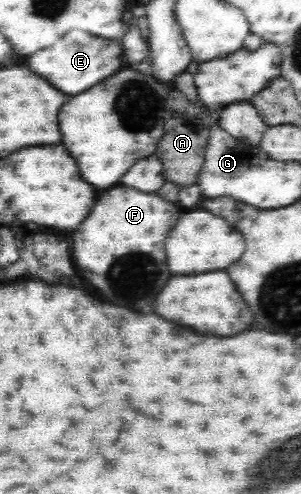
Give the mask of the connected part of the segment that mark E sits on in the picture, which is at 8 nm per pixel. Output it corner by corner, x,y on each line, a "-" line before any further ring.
72,29
54,41
50,48
43,48
32,54
28,58
28,66
35,74
46,78
48,84
52,84
56,90
74,96
116,74
122,68
122,60
120,40
110,40
80,29

